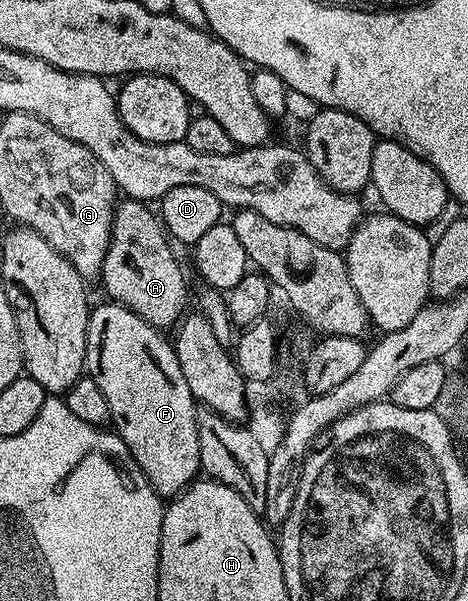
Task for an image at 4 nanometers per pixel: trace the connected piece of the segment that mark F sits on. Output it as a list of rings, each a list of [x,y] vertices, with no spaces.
[[[105,304],[109,305],[101,305],[98,309],[96,306],[89,315],[85,368],[88,376],[95,379],[99,391],[103,391],[103,399],[107,399],[109,408],[109,421],[123,443],[127,443],[127,451],[131,451],[135,463],[139,463],[158,497],[172,499],[198,480],[202,472],[197,430],[198,402],[191,395],[191,387],[187,387],[187,379],[183,379],[172,340],[168,336],[165,338],[162,330],[135,315],[135,311],[126,305]]]

